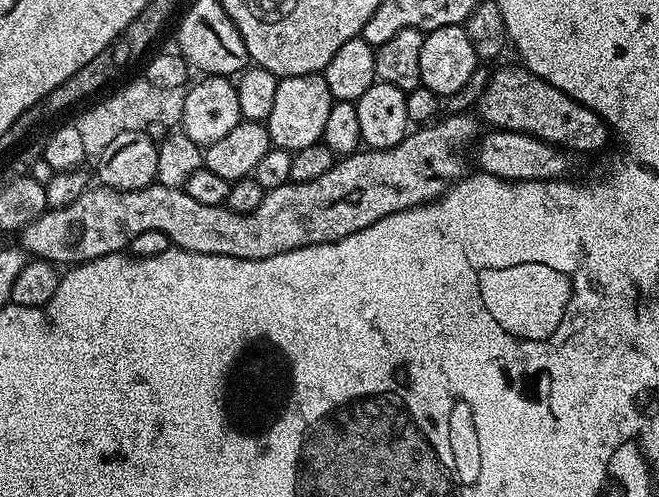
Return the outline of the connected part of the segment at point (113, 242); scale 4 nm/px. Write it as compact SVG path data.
M472 114L445 115L427 126L409 131L404 140L398 142L398 146L357 150L351 156L337 159L333 167L326 170L326 174L314 181L289 182L286 186L278 186L278 190L265 192L262 202L258 202L258 210L246 214L238 214L223 204L206 206L198 202L198 198L190 198L183 187L171 188L154 183L149 188L127 192L92 186L70 206L49 208L42 213L19 233L18 240L27 253L49 260L57 266L75 266L85 260L108 256L111 252L124 252L132 245L134 238L138 238L138 234L146 234L146 230L162 230L162 234L170 237L173 245L182 250L247 260L270 258L274 254L315 244L333 244L370 226L375 220L407 208L416 208L420 204L431 204L440 199L456 181L463 180L466 175L464 147L468 143L469 147L477 139L476 124L477 117Z

